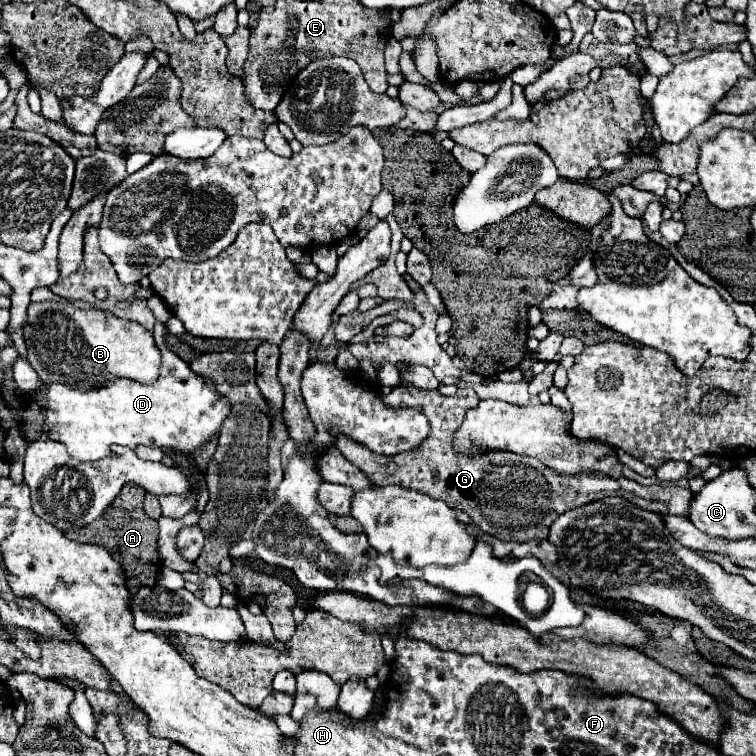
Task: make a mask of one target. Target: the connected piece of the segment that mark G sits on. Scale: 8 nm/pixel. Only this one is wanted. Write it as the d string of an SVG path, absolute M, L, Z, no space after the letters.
M407 386L393 388L391 394L385 396L389 406L401 408L417 408L431 422L429 438L413 452L397 454L397 456L381 456L371 454L371 450L363 450L363 446L355 446L355 442L347 442L347 438L339 438L337 450L359 470L363 470L377 486L399 484L403 488L419 490L431 498L439 498L447 502L451 508L463 510L469 518L485 532L499 540L515 540L529 542L533 538L547 538L551 524L565 514L567 510L585 506L589 502L597 502L609 496L625 498L627 502L663 514L687 516L687 502L691 502L691 490L685 488L663 488L663 486L641 486L627 478L565 478L559 474L551 474L547 466L543 466L535 458L519 456L519 454L485 454L483 458L459 458L455 450L451 450L453 434L463 422L463 414L467 408L477 406L479 398L473 388L459 388L455 396L441 396L437 390L419 390L415 392Z

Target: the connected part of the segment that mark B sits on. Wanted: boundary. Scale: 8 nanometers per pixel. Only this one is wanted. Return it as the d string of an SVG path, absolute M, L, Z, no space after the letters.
M43 300L31 302L27 308L27 322L23 326L23 338L27 344L27 360L37 372L41 382L59 382L75 386L77 390L91 390L91 386L103 386L103 382L111 382L115 378L131 378L137 382L155 382L161 366L161 352L155 346L151 332L147 332L141 324L125 318L117 318L115 314L101 308L77 308L73 304Z

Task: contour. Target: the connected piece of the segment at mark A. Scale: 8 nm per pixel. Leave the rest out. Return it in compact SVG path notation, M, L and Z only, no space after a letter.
M127 484L119 498L115 498L113 506L103 512L99 520L95 520L91 526L85 526L81 530L67 530L65 536L71 540L77 540L81 544L99 544L113 554L113 558L123 566L127 576L127 586L131 592L137 592L139 586L155 586L157 574L159 574L159 556L157 556L157 520L149 518L143 510L143 496L145 490L135 484Z

